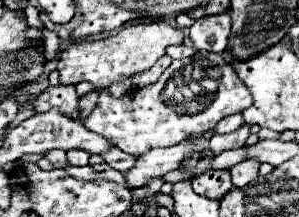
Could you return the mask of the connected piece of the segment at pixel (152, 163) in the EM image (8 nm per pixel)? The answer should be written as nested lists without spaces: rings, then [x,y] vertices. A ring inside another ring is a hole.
[[[208,130],[202,134],[192,134],[174,146],[152,148],[152,152],[146,152],[144,156],[140,156],[136,160],[136,166],[126,172],[128,188],[140,188],[146,184],[146,180],[164,176],[166,172],[180,168],[184,164],[184,160],[180,160],[180,156],[190,154],[190,150],[194,150],[196,146],[202,146],[212,136],[214,136],[214,130]]]

